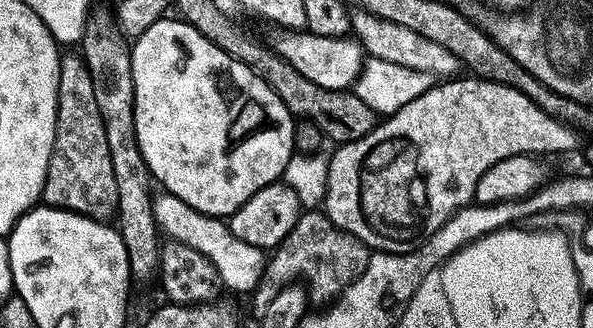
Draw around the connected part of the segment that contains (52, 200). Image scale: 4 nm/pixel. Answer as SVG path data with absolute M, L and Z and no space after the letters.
M77 54L61 57L57 133L51 166L47 170L43 204L46 208L58 208L102 222L112 221L118 215L115 166L112 165L107 130L95 100L92 76L82 57Z

